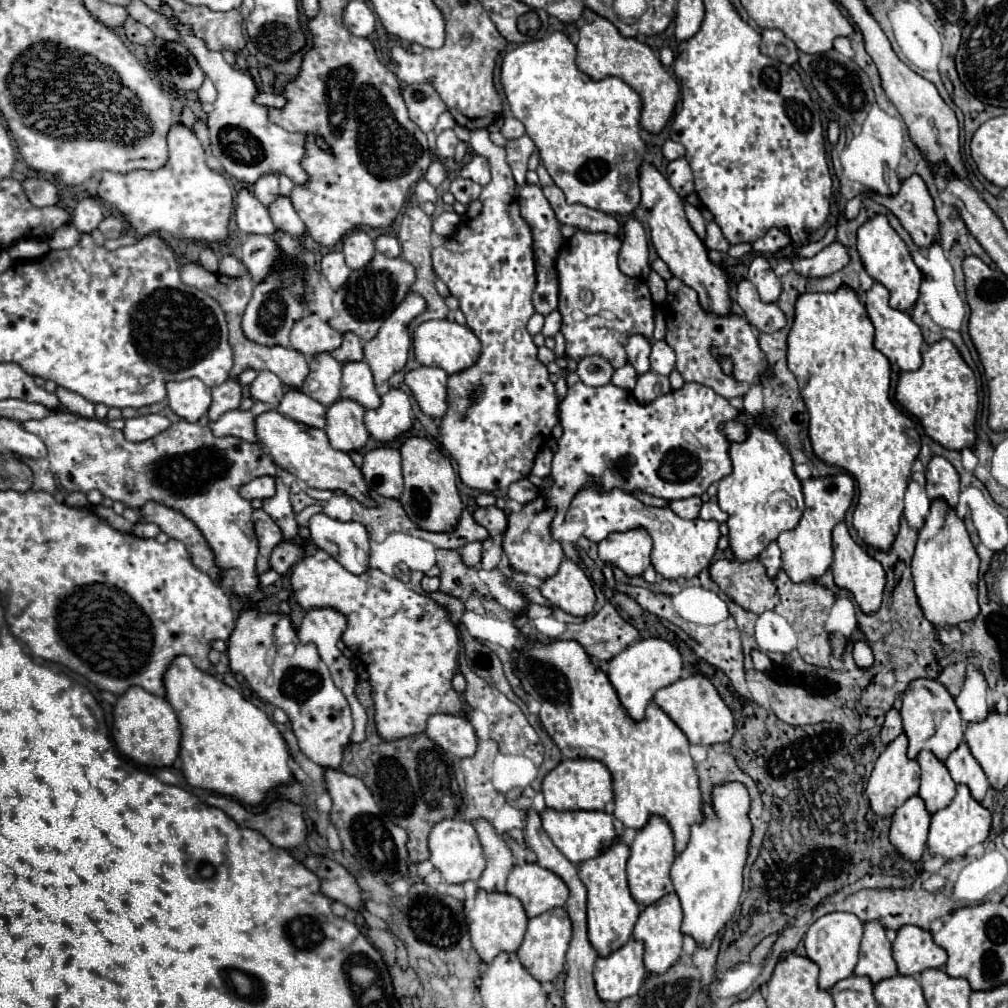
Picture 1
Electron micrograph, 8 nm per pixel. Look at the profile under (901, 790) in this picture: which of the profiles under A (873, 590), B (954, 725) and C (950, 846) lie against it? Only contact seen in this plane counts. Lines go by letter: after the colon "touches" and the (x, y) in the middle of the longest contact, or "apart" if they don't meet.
A: apart
B: touches (907, 747)
C: apart

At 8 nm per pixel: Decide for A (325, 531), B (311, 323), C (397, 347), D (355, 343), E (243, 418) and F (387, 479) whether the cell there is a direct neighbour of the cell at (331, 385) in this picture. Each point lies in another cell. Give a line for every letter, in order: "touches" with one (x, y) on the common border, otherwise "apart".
A: apart
B: touches (319, 353)
C: apart
D: touches (336, 359)
E: apart
F: apart

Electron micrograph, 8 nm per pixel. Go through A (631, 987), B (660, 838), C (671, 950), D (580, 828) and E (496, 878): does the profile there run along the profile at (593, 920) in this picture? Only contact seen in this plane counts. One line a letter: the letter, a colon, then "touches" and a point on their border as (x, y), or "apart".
A: touches (615, 950)
B: touches (627, 880)
C: touches (635, 922)
D: touches (600, 853)
E: apart

